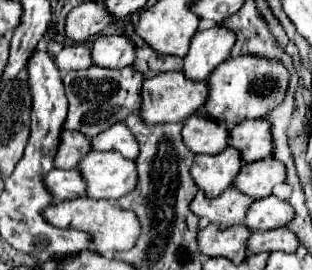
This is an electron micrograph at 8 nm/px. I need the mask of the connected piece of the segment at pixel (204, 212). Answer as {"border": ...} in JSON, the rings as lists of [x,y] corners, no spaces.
{"border":[[[228,188],[216,198],[206,198],[204,192],[196,192],[190,210],[198,218],[208,218],[210,222],[220,224],[220,228],[228,228],[232,224],[242,224],[248,204],[252,204],[250,196],[244,196],[236,188]]]}

